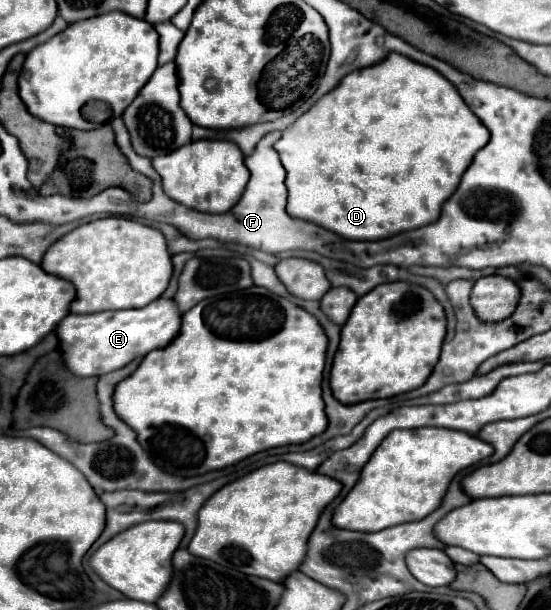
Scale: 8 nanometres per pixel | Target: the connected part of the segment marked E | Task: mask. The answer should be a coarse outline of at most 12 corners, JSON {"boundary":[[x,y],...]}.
{"boundary":[[167,298],[57,324],[69,372],[89,378],[167,346],[181,314]]}

